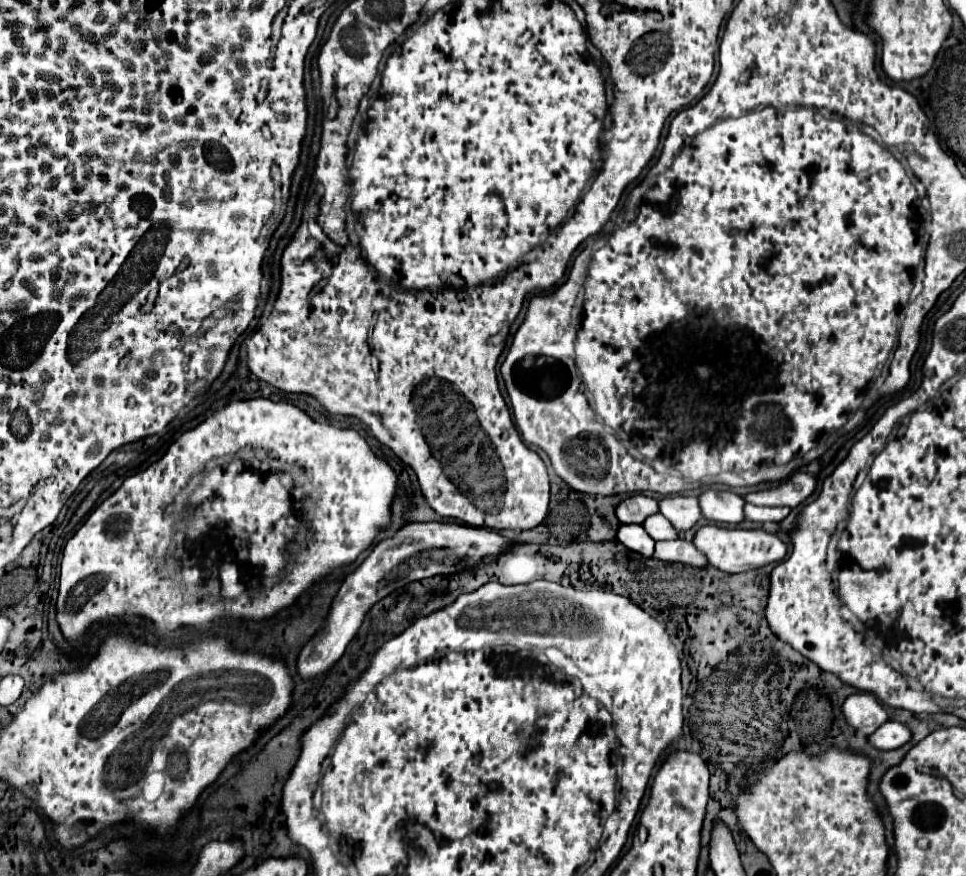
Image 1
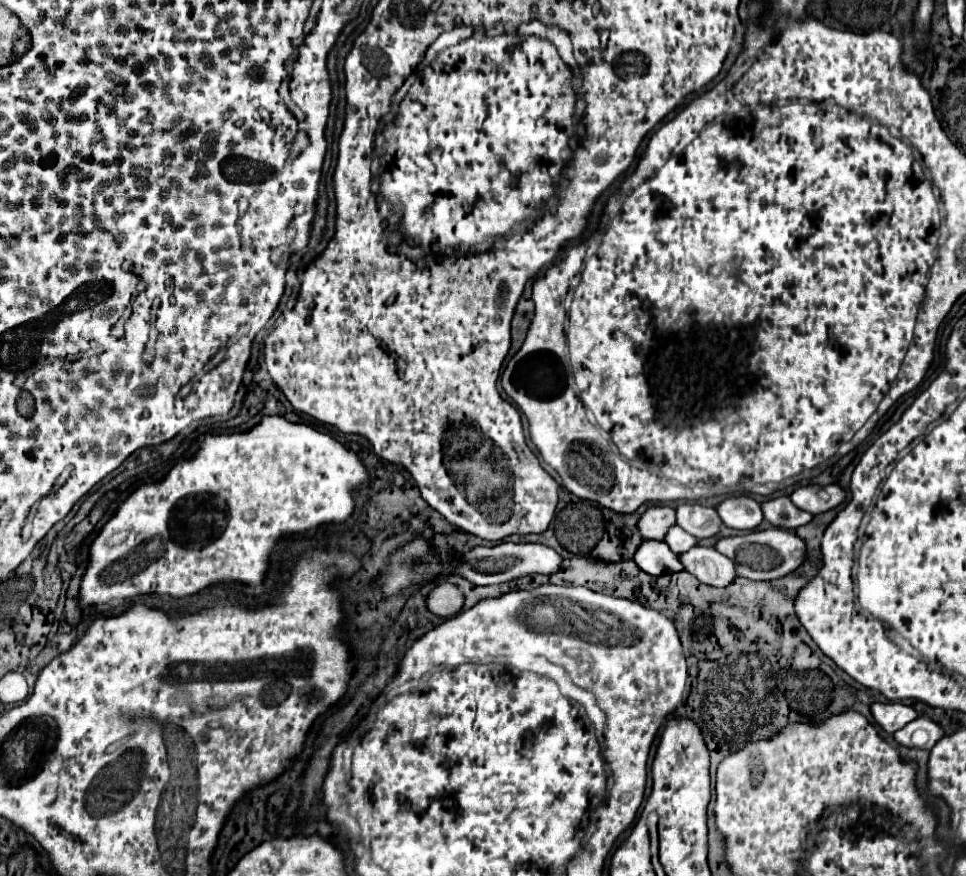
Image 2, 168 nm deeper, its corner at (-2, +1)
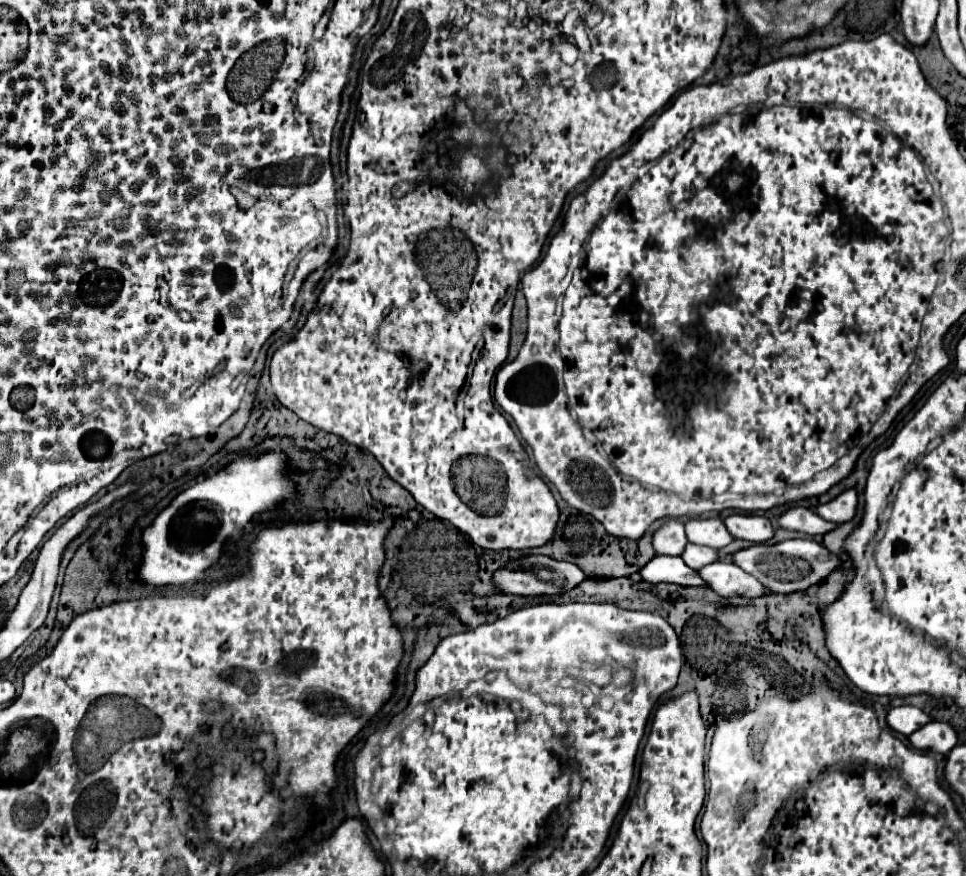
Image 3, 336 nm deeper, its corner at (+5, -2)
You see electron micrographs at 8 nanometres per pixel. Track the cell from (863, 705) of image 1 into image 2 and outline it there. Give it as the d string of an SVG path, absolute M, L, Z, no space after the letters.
M874 702L874 704L870 704L870 712L872 712L876 724L888 734L900 730L904 724L912 722L912 718L918 716L912 706L904 706L900 702L888 702L888 704Z

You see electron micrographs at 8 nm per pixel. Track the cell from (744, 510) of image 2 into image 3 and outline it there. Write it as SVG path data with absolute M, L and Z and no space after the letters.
M731 515L725 519L725 527L735 539L751 543L767 543L775 535L771 521L761 515Z

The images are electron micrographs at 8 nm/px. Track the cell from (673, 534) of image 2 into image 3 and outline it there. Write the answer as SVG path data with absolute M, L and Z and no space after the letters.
M689 543L689 547L685 547L685 555L681 555L681 559L691 567L691 569L701 569L709 563L719 561L719 553L713 547L703 547L703 545L693 545Z

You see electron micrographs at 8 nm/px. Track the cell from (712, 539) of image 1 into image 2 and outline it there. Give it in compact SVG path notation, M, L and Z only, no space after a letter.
M766 528L766 530L752 530L742 536L728 536L718 538L714 548L728 556L736 564L736 574L748 580L776 580L780 576L790 574L804 562L804 542L782 528Z

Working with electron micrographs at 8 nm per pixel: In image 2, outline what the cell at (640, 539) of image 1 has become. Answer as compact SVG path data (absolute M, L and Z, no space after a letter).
M642 540L642 544L634 552L634 562L652 576L684 570L676 560L676 554L668 548L668 544L660 540Z

